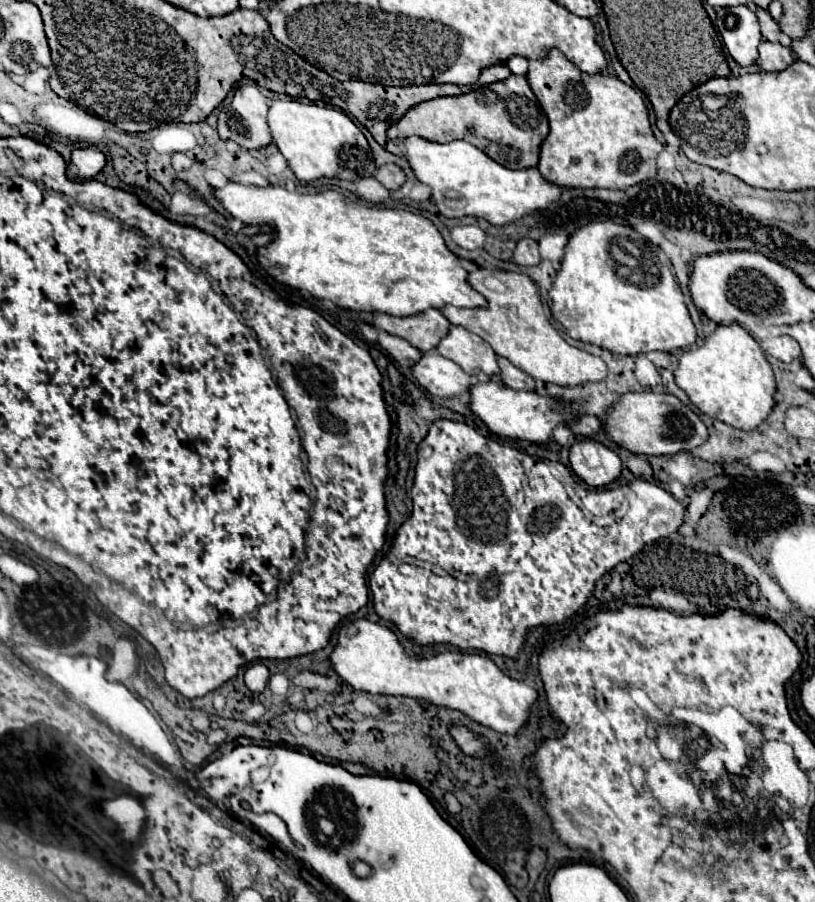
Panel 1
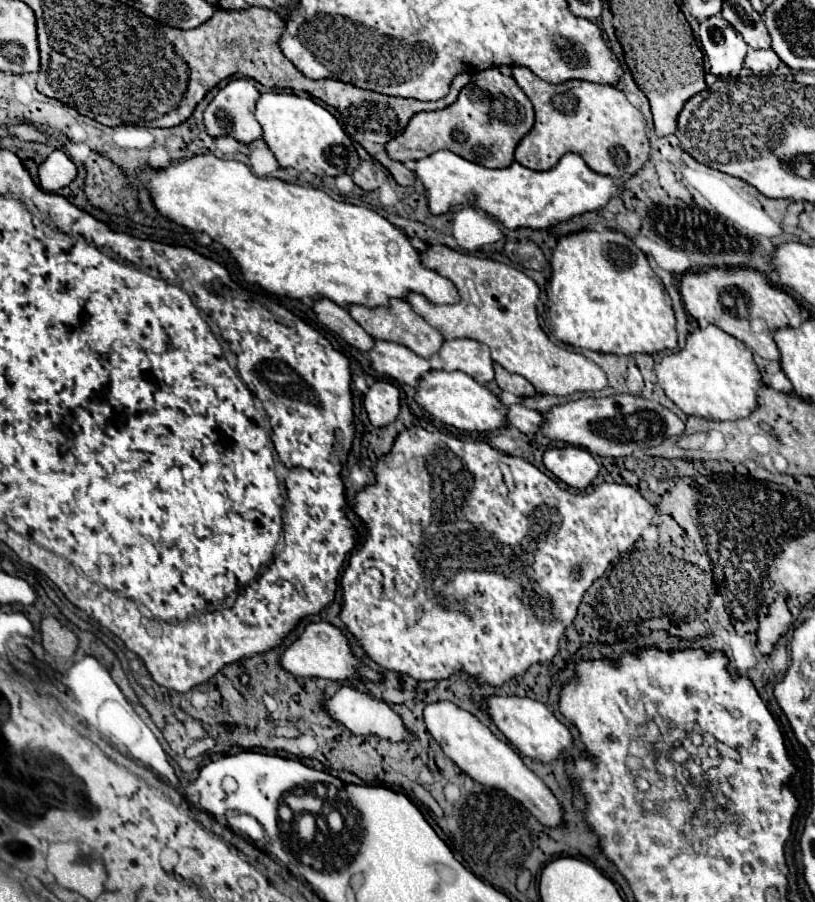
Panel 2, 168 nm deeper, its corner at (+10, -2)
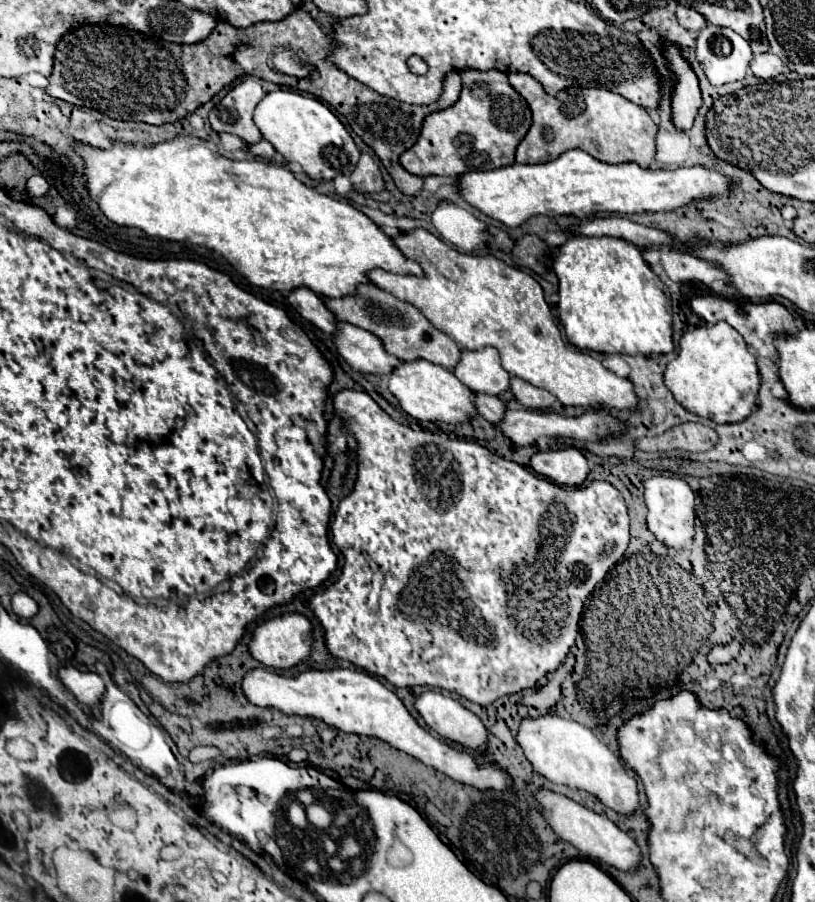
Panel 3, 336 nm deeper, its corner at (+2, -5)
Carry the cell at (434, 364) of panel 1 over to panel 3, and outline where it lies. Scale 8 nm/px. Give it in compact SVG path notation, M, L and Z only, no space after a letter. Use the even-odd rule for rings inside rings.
M351 323L335 325L333 343L337 347L337 353L345 359L345 363L361 373L387 375L399 363L397 357L389 355L381 347L381 341L373 333L361 331Z

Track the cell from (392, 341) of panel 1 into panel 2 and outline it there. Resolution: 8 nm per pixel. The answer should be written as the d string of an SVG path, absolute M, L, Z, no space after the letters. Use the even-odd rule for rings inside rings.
M317 300L315 308L317 318L335 334L339 334L347 344L361 352L369 352L375 346L375 340L349 316L349 312L331 300Z

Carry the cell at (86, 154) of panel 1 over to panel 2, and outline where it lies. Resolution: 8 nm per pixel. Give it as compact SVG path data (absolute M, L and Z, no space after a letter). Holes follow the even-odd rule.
M51 152L43 164L39 164L39 184L49 192L57 192L69 186L77 176L77 164L63 152Z

